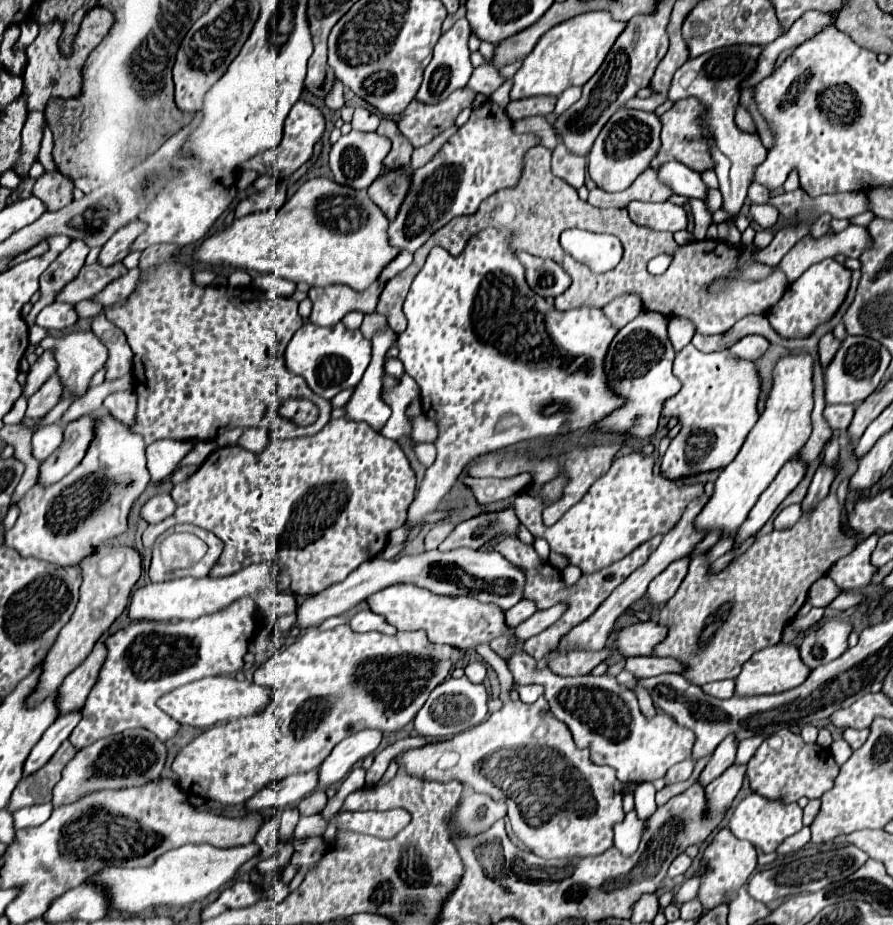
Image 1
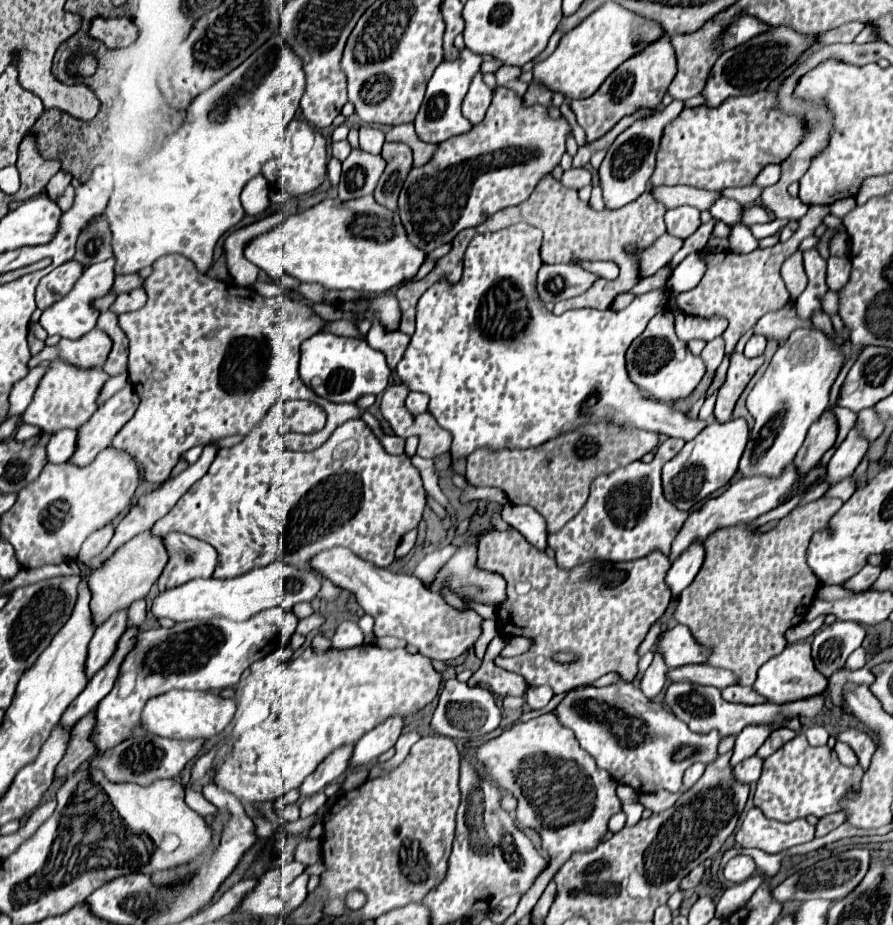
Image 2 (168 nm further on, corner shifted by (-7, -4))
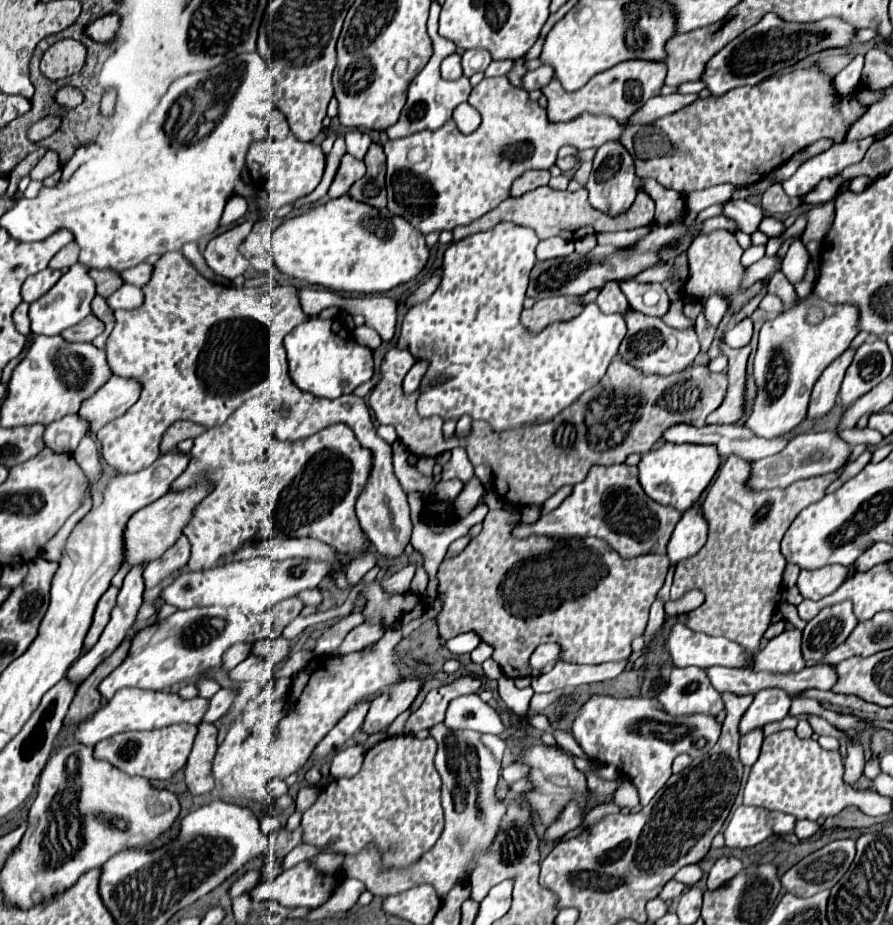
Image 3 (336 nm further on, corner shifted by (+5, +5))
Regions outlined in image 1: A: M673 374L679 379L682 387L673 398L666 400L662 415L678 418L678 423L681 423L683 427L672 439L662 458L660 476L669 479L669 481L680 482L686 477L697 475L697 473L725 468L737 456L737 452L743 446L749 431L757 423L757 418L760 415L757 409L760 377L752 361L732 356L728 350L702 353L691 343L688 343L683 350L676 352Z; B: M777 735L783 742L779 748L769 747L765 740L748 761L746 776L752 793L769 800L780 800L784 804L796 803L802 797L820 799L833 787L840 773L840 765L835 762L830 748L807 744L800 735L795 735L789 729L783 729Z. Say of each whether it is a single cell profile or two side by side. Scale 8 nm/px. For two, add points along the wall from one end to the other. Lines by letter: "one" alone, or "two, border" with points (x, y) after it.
A: one
B: one

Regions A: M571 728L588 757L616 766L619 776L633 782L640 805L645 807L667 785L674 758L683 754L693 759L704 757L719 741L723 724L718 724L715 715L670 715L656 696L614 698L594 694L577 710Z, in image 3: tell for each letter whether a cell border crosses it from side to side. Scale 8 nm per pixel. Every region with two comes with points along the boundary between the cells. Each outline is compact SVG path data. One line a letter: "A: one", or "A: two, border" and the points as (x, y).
A: one

